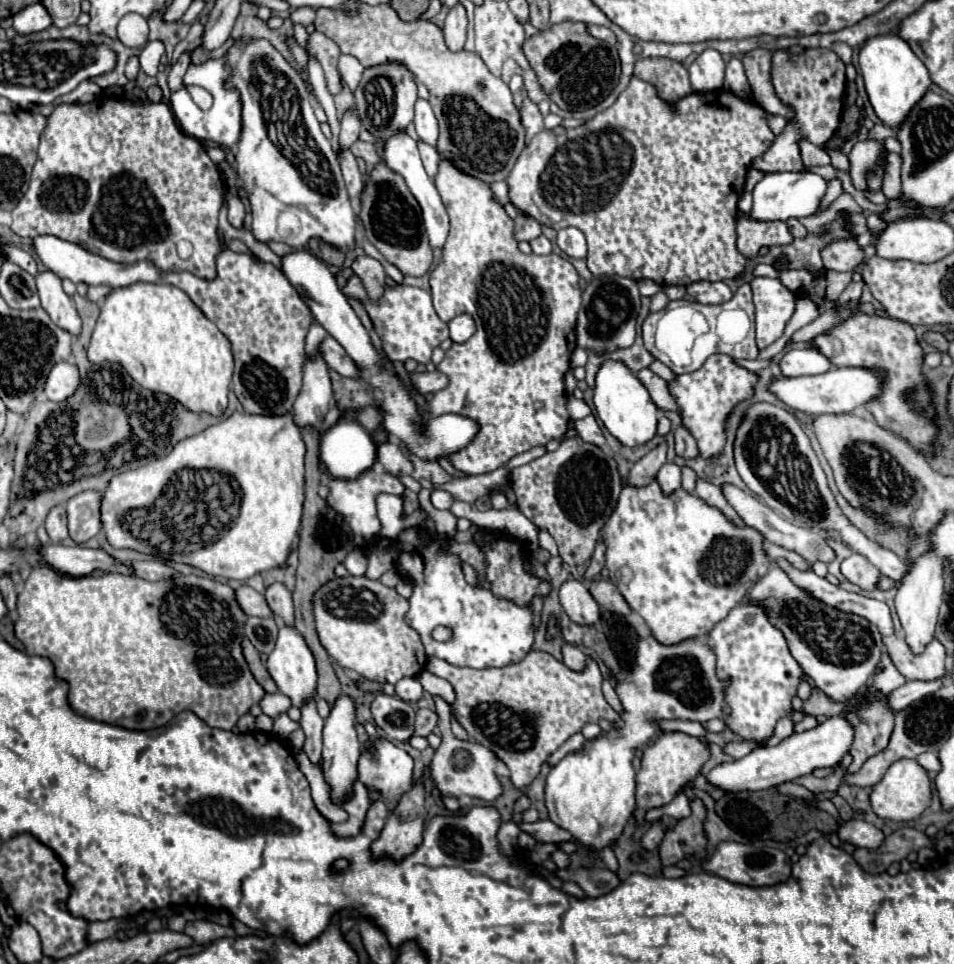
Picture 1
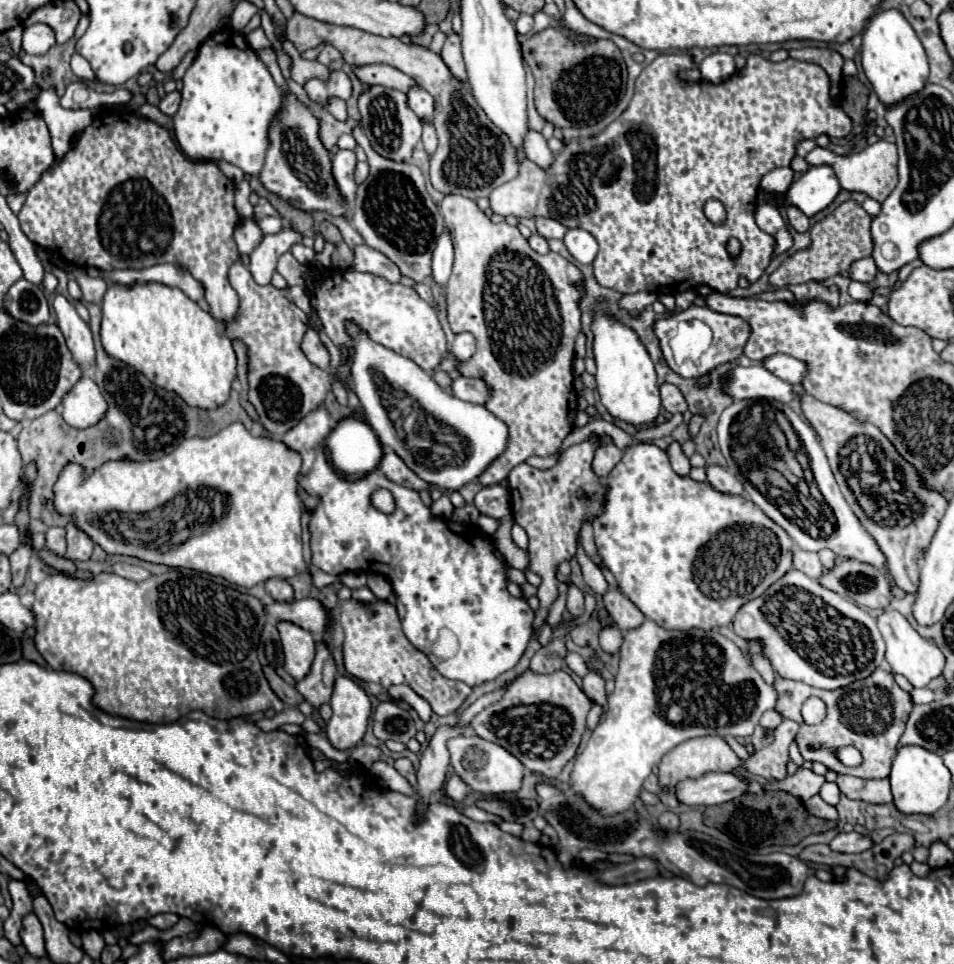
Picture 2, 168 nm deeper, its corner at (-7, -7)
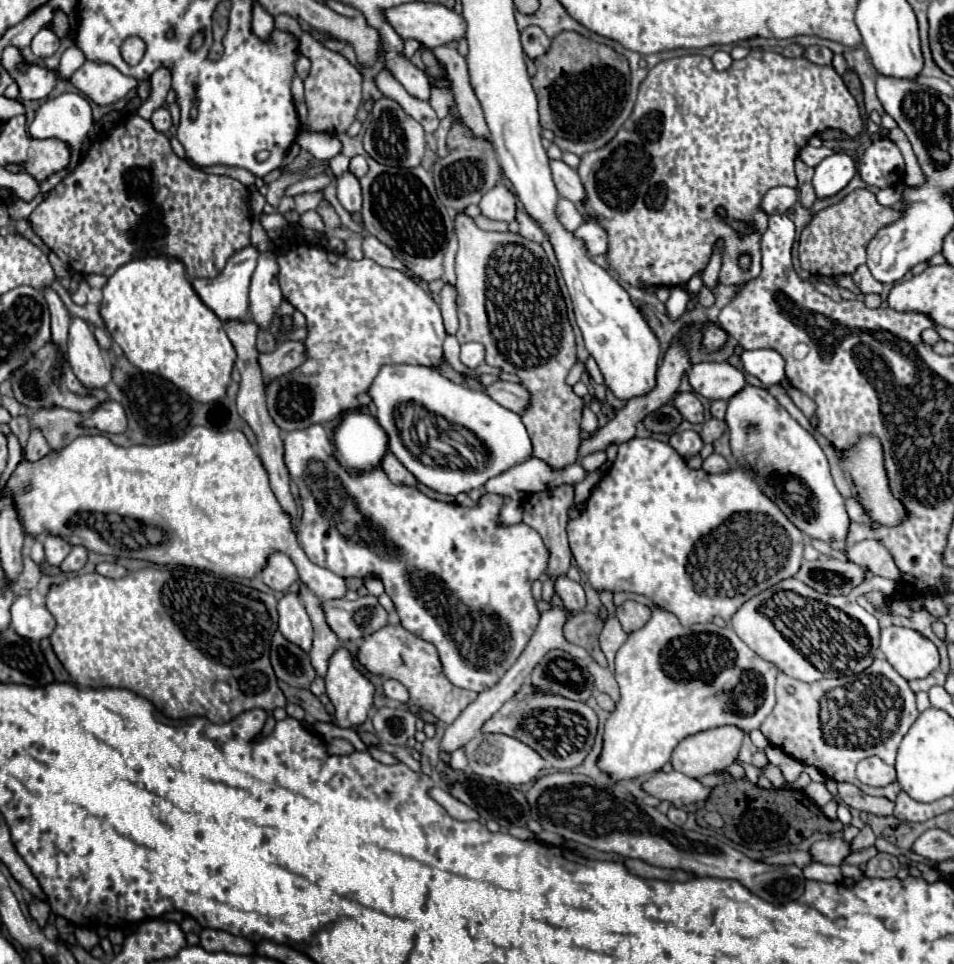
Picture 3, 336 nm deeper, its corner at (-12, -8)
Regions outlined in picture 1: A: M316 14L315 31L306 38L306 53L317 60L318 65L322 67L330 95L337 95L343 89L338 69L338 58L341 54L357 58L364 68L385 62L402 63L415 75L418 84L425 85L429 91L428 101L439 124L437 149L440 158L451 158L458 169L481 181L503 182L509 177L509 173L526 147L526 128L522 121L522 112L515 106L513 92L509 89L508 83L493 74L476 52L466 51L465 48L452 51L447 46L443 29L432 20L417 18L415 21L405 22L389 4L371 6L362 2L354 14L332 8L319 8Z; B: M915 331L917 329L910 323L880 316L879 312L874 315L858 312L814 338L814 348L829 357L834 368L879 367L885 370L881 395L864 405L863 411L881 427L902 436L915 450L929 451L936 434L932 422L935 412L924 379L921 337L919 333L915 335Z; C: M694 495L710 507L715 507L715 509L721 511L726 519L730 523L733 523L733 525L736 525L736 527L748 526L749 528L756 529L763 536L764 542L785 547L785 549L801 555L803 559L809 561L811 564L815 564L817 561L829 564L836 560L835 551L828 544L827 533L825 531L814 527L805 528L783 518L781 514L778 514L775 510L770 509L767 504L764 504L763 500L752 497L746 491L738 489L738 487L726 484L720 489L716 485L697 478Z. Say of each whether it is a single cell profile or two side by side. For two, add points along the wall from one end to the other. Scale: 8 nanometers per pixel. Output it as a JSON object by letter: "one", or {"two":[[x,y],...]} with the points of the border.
{"A":{"two":[[315,30],[325,33],[335,43],[341,53]]},"B":"one","C":{"two":[[721,489],[724,498],[746,525]]}}

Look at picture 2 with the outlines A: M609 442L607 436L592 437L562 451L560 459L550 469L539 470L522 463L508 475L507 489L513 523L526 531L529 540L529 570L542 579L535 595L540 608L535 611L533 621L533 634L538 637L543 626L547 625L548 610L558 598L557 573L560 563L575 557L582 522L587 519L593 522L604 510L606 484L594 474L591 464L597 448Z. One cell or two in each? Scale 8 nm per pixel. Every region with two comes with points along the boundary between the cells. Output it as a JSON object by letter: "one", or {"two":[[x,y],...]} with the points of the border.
{"A":"one"}

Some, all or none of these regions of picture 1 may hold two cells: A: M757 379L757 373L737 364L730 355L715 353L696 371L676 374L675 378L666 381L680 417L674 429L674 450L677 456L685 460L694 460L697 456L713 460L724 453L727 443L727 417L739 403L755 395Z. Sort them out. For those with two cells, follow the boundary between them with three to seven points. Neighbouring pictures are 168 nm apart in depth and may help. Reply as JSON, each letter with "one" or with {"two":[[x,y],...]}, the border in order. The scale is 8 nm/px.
{"A":{"two":[[678,425],[681,425],[692,436],[698,455]]}}

